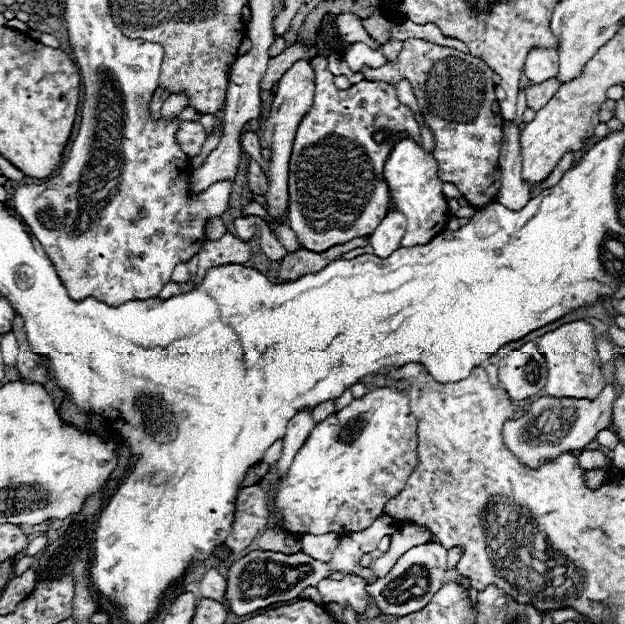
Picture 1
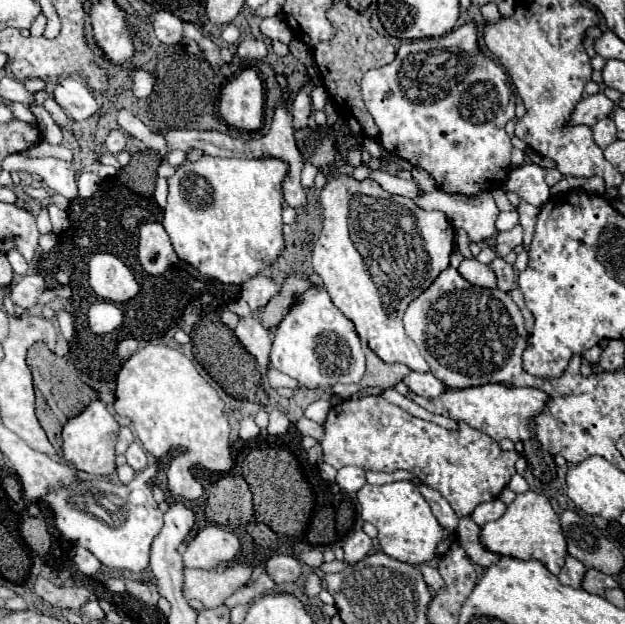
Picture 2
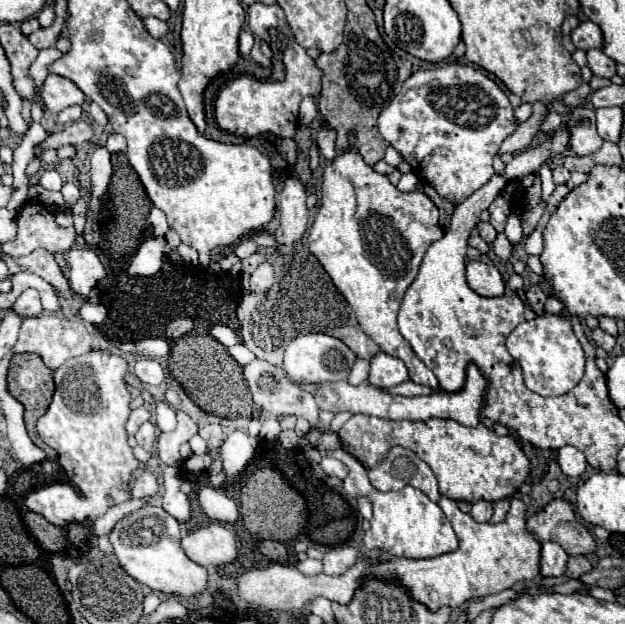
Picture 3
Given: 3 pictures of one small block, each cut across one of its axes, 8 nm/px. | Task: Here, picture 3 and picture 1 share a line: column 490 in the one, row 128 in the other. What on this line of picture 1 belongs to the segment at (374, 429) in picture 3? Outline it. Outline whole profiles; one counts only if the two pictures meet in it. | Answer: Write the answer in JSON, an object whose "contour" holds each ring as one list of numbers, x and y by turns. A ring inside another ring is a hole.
{"contour":[[408,38,394,64,375,69,364,67,362,74,366,80,384,80,392,84,406,78,412,84,424,120,434,134,436,146,432,156,440,166,440,178,454,184,472,206,482,208,496,200,500,190,498,156,502,146,502,114,494,96,494,70,484,60,448,46]]}

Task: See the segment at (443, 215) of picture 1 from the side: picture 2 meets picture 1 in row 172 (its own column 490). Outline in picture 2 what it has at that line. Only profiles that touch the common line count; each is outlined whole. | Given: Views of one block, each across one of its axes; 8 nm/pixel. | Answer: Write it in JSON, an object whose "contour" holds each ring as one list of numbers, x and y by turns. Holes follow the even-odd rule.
{"contour":[[484,384,476,388,462,388,462,390,446,390,438,398,422,398,416,394,408,394,414,402,424,406,426,410,432,410,436,414,462,420,468,426,482,430,488,434,494,442,508,438,512,442,526,440,534,436,532,418,536,418,544,406,548,404,550,396,538,388,508,388,504,384]]}

